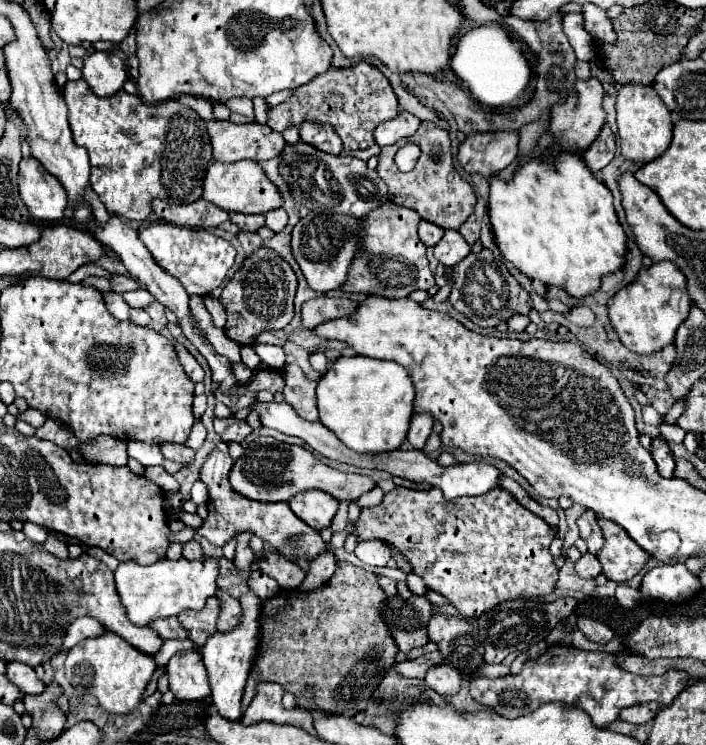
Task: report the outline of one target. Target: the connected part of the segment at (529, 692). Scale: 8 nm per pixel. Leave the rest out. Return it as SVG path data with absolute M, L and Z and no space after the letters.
M554 644L536 662L526 662L520 674L510 674L496 680L472 680L470 696L504 718L518 718L530 714L548 702L564 702L584 710L592 718L594 726L604 728L618 718L618 712L622 708L644 702L658 702L668 706L674 696L678 696L678 692L686 688L688 680L688 674L680 670L668 670L662 676L636 676L618 666L616 654L590 652L574 646Z

